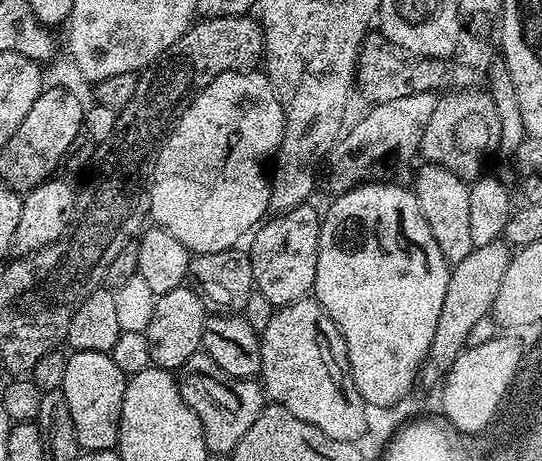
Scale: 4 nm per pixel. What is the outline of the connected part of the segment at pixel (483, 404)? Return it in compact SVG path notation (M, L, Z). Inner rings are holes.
M494 341L481 349L463 349L456 363L452 363L449 373L440 385L440 401L446 404L446 409L449 409L454 421L463 429L477 429L480 425L486 424L487 418L498 403L498 398L506 388L517 356L518 348L510 341Z

